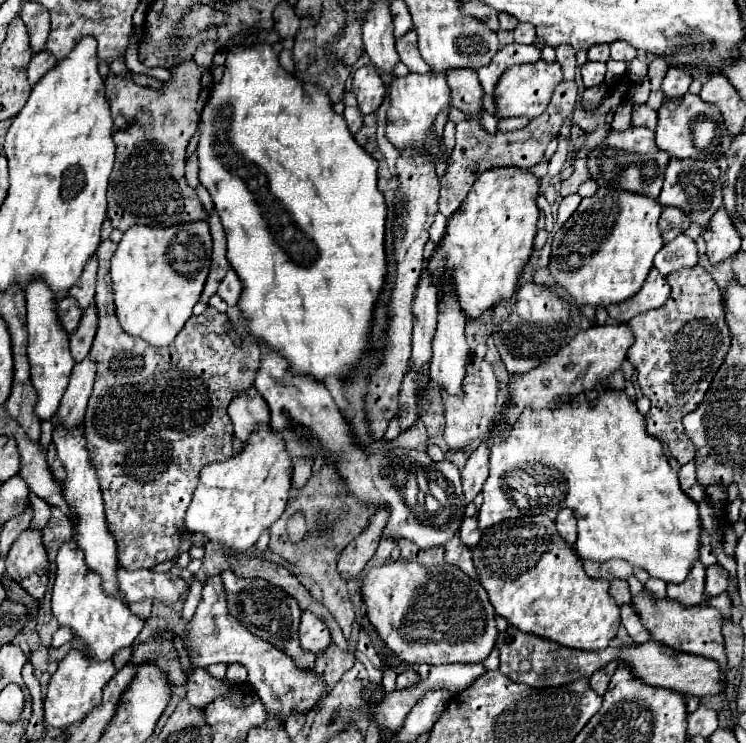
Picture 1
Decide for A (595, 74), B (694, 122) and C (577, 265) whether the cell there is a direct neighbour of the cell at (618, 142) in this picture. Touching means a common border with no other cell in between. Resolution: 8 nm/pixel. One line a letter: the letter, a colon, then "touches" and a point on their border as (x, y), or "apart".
A: apart
B: touches (659, 147)
C: touches (628, 191)

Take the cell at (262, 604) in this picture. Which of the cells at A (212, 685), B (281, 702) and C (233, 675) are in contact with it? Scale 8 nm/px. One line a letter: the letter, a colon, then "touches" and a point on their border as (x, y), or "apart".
A: apart
B: touches (256, 634)
C: apart

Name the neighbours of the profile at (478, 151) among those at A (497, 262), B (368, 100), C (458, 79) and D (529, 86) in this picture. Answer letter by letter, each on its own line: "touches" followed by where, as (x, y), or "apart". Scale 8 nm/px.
A: touches (479, 177)
B: apart
C: touches (473, 120)
D: touches (549, 101)

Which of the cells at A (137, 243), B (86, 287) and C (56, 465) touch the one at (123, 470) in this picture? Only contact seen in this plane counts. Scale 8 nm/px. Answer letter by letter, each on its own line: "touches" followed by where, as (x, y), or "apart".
A: touches (119, 321)
B: touches (96, 277)
C: apart

